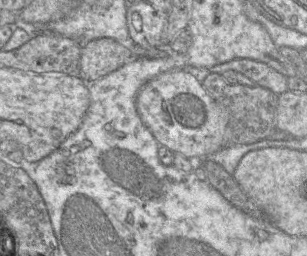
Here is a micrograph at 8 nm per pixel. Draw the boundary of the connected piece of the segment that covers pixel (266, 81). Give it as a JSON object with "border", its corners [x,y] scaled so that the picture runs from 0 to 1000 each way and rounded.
{"border":[[[762,230],[687,266],[645,266],[655,285],[691,273],[691,285],[726,289],[759,273],[795,289],[824,313],[840,336],[870,344],[912,371],[938,352],[935,301],[909,285],[866,246],[821,230]]]}

